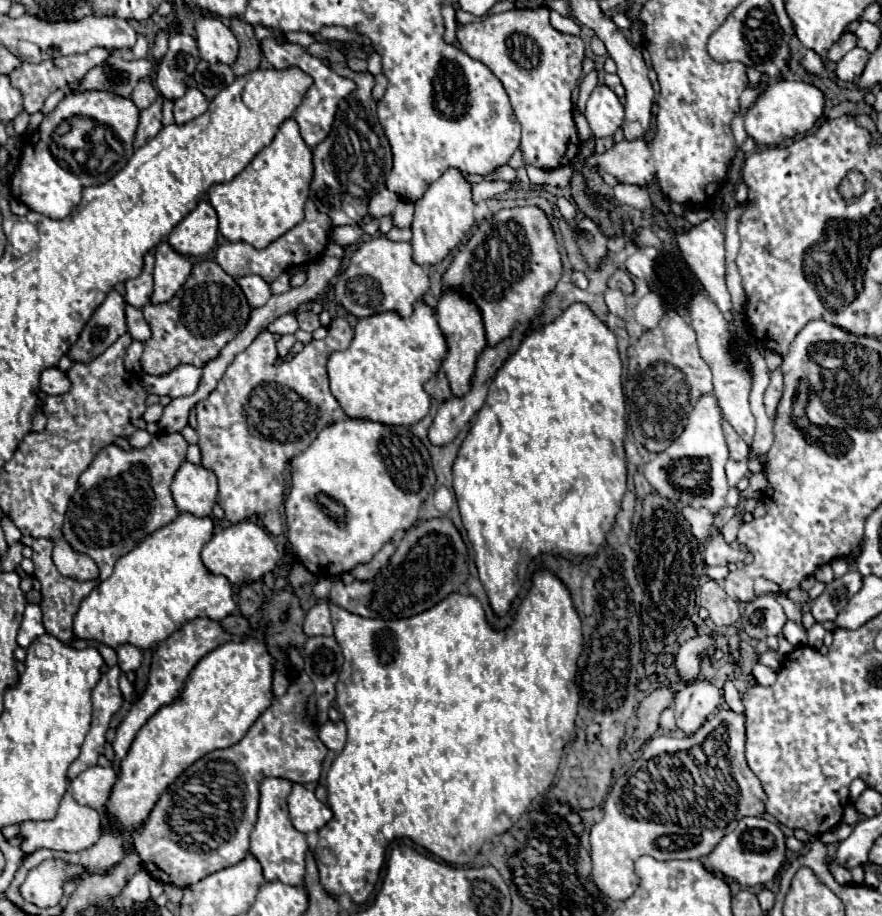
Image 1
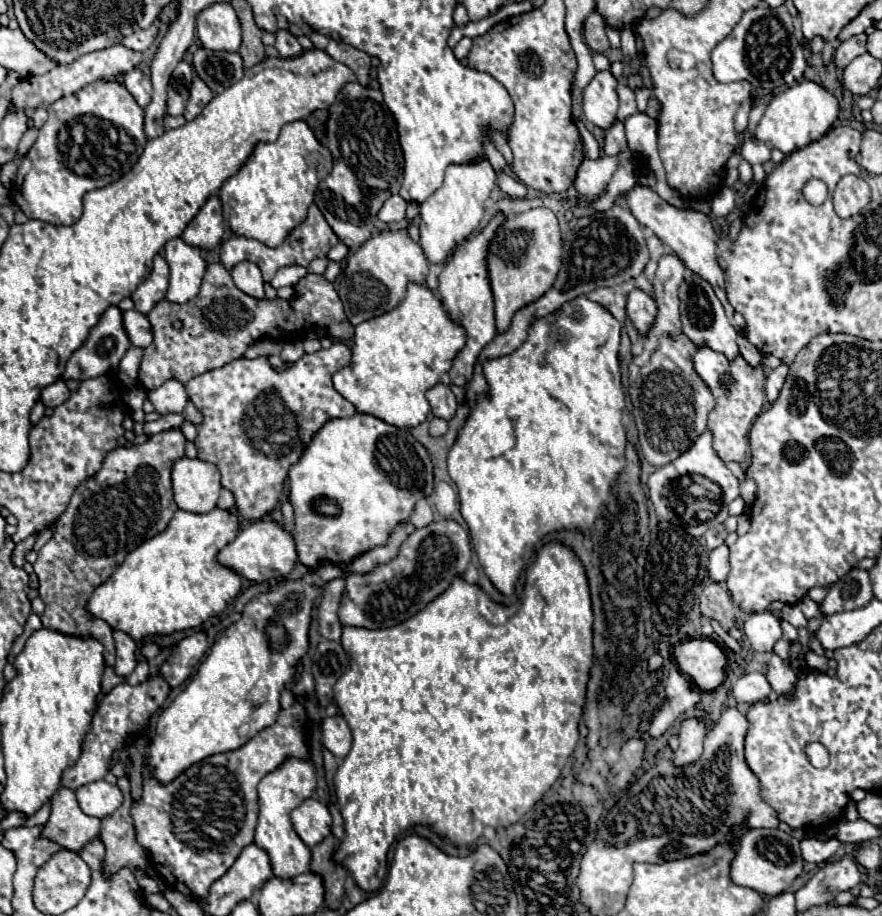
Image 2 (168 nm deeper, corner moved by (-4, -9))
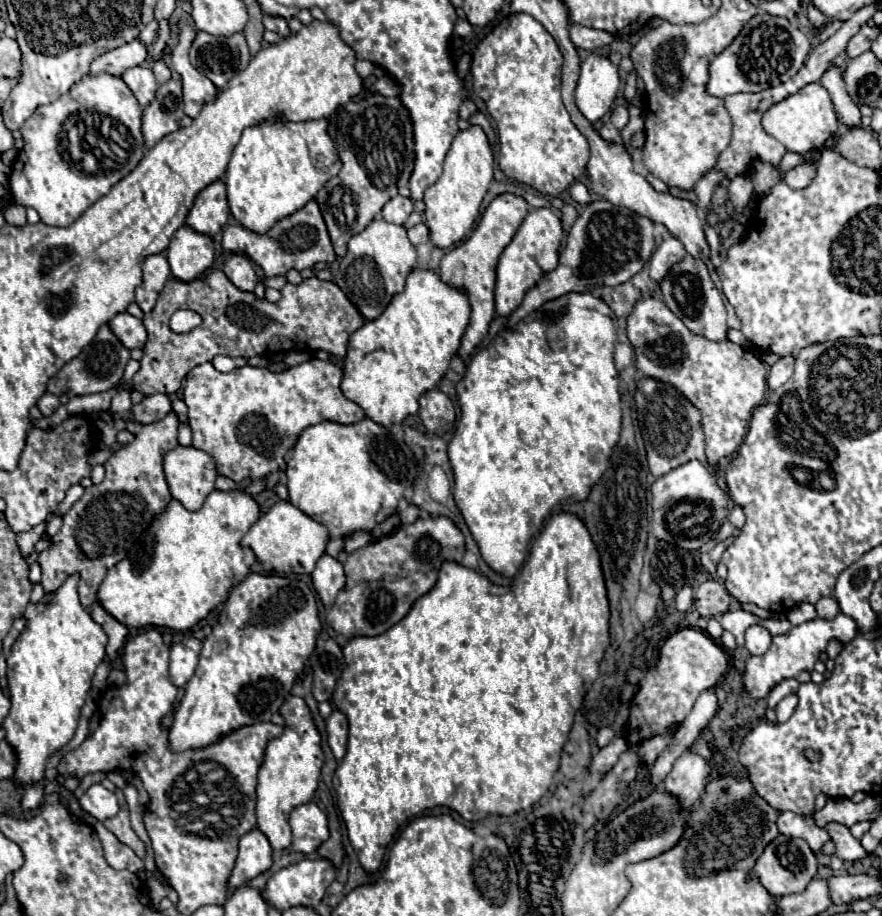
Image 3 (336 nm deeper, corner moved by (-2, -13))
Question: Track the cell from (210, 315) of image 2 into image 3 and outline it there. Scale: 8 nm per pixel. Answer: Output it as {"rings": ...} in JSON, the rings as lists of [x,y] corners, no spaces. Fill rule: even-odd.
{"rings":[[[217,269],[211,275],[189,283],[169,279],[159,293],[157,305],[145,313],[143,323],[147,327],[149,341],[143,347],[141,369],[133,375],[133,389],[143,395],[171,395],[181,387],[183,377],[193,367],[213,361],[215,355],[249,359],[255,355],[325,349],[331,357],[343,359],[349,335],[365,323],[365,317],[333,281],[311,277],[301,285],[287,283],[283,287],[283,297],[277,303],[269,303],[265,299],[257,299],[253,293],[237,289],[225,273]],[[179,309],[197,311],[203,317],[203,323],[189,333],[171,331],[167,321]]]}

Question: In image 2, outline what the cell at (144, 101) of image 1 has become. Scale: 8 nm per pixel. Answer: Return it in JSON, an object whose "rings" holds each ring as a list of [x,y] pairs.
{"rings":[[[133,69],[129,73],[125,73],[125,81],[123,81],[125,89],[135,97],[135,101],[139,103],[139,107],[147,107],[151,103],[151,81],[149,77],[139,71],[139,69]]]}

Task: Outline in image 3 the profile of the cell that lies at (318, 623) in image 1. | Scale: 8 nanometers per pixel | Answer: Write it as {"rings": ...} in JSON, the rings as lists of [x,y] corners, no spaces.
{"rings":[[[321,555],[321,559],[317,561],[315,571],[311,573],[313,579],[313,587],[321,597],[321,603],[325,607],[333,605],[333,599],[337,597],[337,593],[341,591],[341,587],[345,585],[345,573],[343,573],[343,565],[331,557],[331,555]]]}

